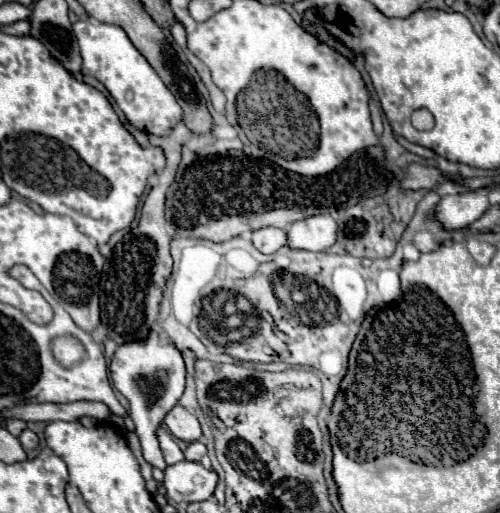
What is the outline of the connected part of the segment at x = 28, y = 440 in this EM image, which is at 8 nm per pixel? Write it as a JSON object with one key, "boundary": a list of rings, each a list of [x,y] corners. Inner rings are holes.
{"boundary":[[[24,430],[18,440],[20,440],[20,444],[22,444],[28,452],[30,452],[30,450],[36,450],[38,444],[40,444],[40,442],[38,442],[38,436],[36,436],[34,432],[30,432],[30,430]]]}

